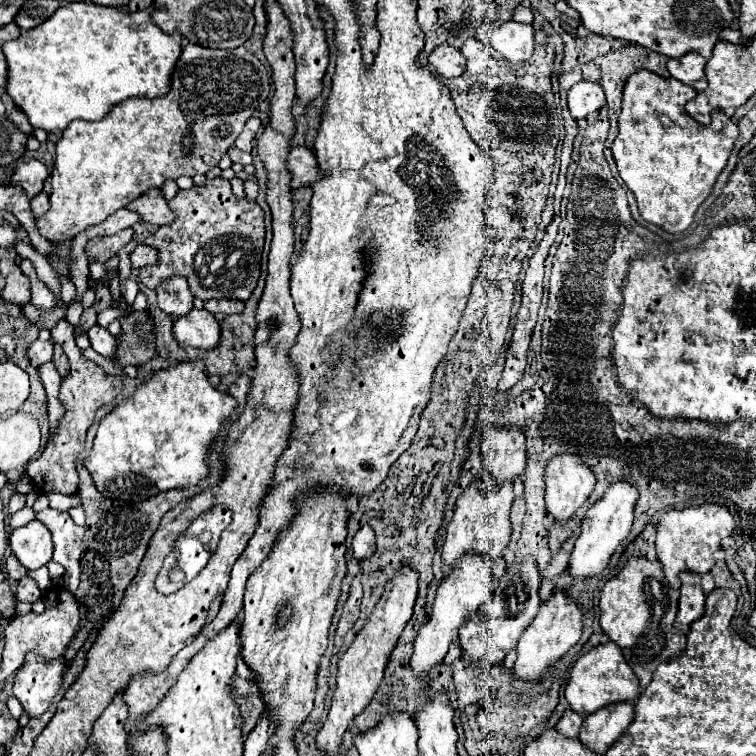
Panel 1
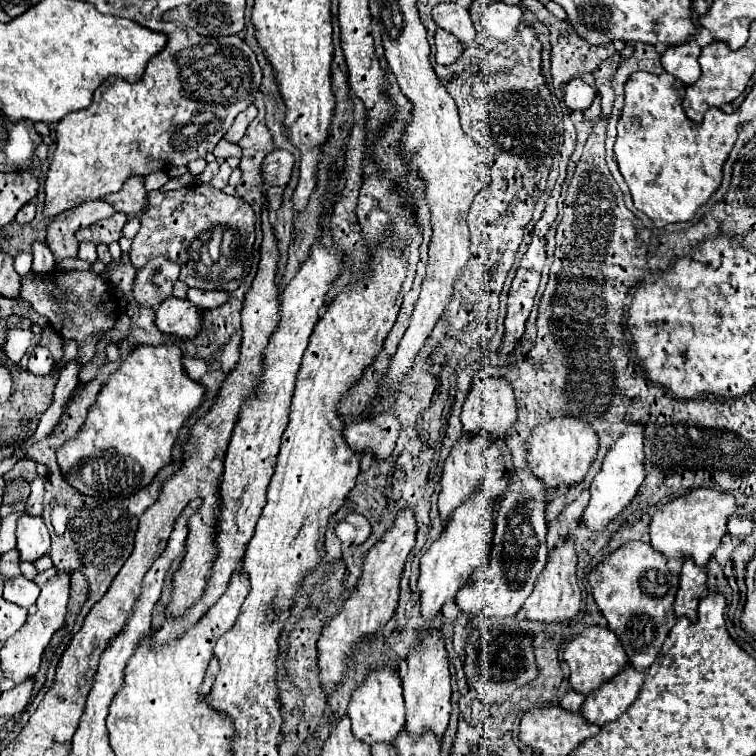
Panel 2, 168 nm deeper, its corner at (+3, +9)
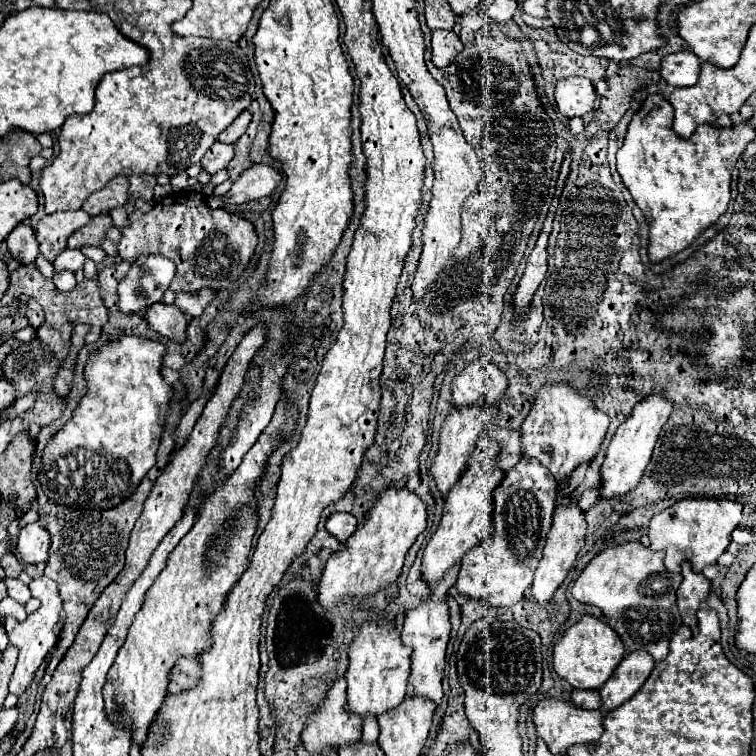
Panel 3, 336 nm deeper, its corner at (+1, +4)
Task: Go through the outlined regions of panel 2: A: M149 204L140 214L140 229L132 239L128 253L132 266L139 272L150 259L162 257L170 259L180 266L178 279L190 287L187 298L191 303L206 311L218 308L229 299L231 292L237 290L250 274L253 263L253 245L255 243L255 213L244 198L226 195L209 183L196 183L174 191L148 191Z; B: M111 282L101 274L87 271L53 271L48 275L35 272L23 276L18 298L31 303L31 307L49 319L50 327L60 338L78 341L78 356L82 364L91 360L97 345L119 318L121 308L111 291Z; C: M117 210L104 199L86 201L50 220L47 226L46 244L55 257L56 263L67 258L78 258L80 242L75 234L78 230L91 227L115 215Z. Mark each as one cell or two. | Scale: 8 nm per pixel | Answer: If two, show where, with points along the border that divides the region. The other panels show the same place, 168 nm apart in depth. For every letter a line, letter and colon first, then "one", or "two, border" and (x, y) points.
A: two, border (190, 288), (225, 290), (229, 293)
B: one
C: one

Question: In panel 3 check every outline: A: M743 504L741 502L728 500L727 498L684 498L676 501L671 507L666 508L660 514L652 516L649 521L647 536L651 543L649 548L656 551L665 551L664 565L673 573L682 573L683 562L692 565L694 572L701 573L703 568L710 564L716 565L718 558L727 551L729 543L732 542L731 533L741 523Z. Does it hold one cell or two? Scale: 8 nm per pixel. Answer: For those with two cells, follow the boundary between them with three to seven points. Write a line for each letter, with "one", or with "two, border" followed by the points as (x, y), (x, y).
A: one

